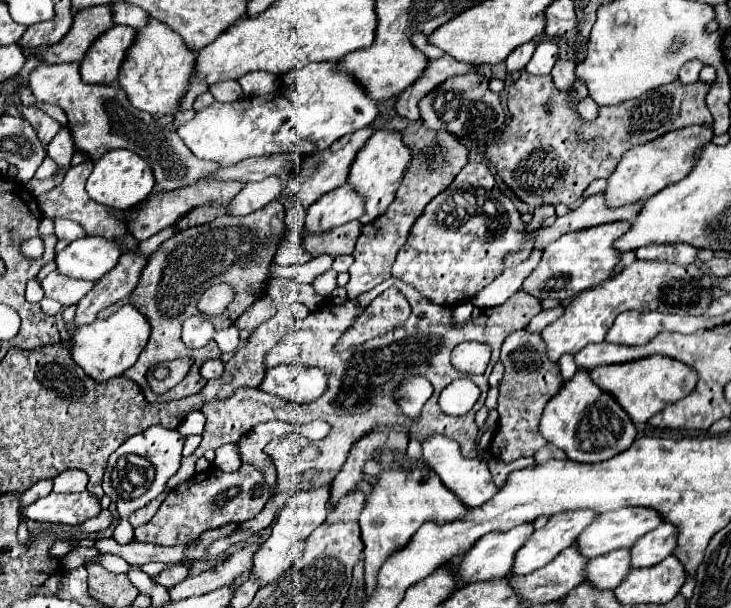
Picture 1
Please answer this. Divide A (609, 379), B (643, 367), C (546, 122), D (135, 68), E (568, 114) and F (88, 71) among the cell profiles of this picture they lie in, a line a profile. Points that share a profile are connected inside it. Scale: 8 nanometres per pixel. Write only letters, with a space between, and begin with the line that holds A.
A B
C E
D
F

